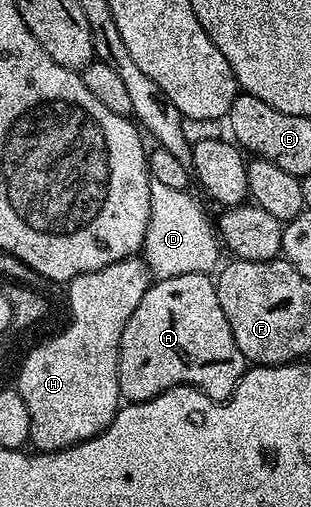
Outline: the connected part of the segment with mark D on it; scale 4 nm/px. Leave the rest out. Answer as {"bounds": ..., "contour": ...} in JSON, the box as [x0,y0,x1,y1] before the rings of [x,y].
{"bounds":[141,180,221,281],"contour":[[[155,180],[150,181],[149,187],[151,216],[141,250],[150,275],[161,281],[175,276],[212,273],[220,263],[221,246],[212,223],[205,218],[192,193],[166,188]]]}

